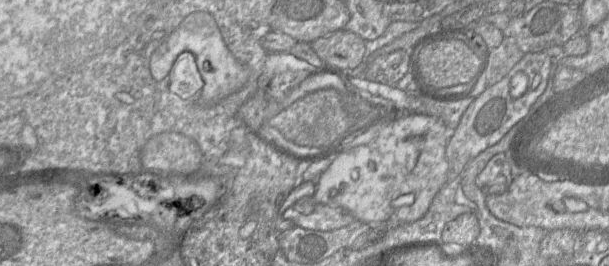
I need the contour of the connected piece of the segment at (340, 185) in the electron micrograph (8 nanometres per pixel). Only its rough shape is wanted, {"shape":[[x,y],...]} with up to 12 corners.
{"shape":[[400,113],[333,157],[312,197],[416,221],[447,182],[450,130]]}

